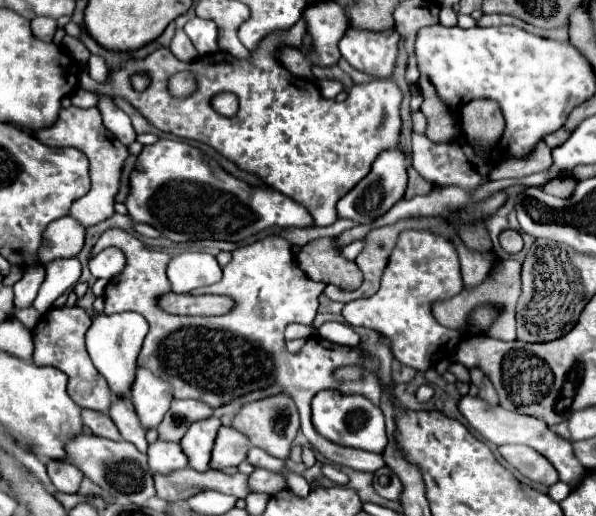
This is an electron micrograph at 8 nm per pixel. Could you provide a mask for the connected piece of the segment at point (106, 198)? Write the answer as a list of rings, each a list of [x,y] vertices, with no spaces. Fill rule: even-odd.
[[[78,107],[60,109],[54,125],[44,127],[44,129],[36,129],[34,137],[40,143],[52,145],[52,147],[76,147],[82,153],[86,153],[86,157],[90,161],[90,183],[92,183],[92,187],[84,197],[80,197],[72,205],[70,217],[74,217],[82,227],[92,227],[92,225],[112,217],[114,215],[114,195],[118,193],[118,181],[120,181],[124,159],[128,157],[128,149],[104,127],[100,111],[96,107],[90,107],[90,109],[78,109]]]

